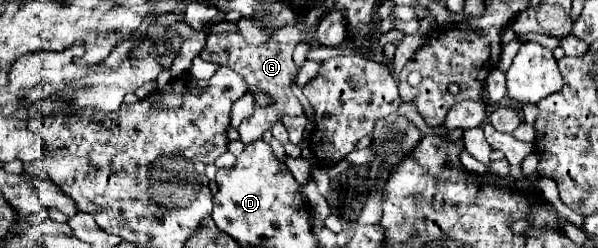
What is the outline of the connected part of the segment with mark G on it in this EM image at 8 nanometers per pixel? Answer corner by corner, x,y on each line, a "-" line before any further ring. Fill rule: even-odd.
285,26
279,28
272,36
261,46
249,46
241,40
241,36
237,36
237,32
219,32
219,34
209,34
207,42
201,50
201,58
205,62
213,62
217,66
229,66
233,68
239,76
243,76
243,80
249,86
257,86
263,92
267,92
273,102
267,106
253,106
253,114
249,118
245,118
239,126
239,140
247,146
255,140
261,140
261,136
271,130
271,126
275,122
281,122
283,116
303,116
303,106
301,102
293,96
291,86
297,78
297,66
293,62
293,50
298,43
305,40
305,33
298,26

